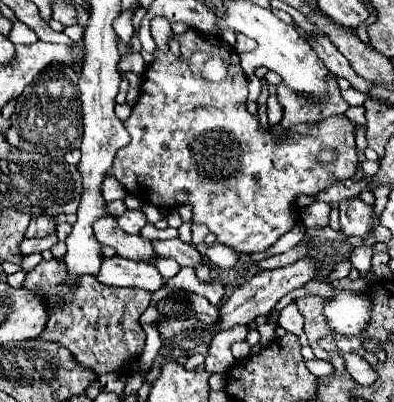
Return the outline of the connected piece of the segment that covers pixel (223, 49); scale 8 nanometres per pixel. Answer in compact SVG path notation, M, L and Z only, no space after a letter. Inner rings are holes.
M156 17L152 21L152 37L156 41L156 51L154 51L154 61L146 67L144 71L144 83L140 87L140 99L138 103L134 105L132 109L132 115L124 121L124 127L126 131L130 133L130 143L126 147L122 147L118 153L116 153L116 159L114 159L114 165L112 165L112 171L110 175L116 177L120 181L120 185L134 197L142 199L142 201L148 201L156 207L176 207L176 205L182 205L182 203L190 203L192 205L192 213L194 213L194 223L204 223L212 233L216 233L218 237L218 243L222 245L228 245L232 247L234 251L238 253L256 253L256 251L266 251L270 245L276 243L276 239L280 235L284 235L286 231L290 231L296 223L298 223L298 209L294 205L294 199L298 195L316 195L318 191L324 191L326 187L342 181L342 179L348 179L348 177L354 177L356 175L356 167L358 167L358 155L356 155L356 143L354 143L354 125L342 115L334 115L334 117L328 117L324 119L322 123L318 125L302 125L300 129L292 129L288 131L286 139L280 143L280 141L274 141L270 137L270 133L266 131L260 131L260 123L258 123L258 117L250 115L248 109L246 109L246 95L248 95L248 79L246 79L246 73L244 69L240 67L240 57L238 53L234 51L234 47L230 47L222 37L214 37L214 35L204 35L196 29L188 29L186 33L178 35L178 41L180 41L180 57L174 57L170 51L168 51L168 39L170 39L172 31L170 31L170 23L162 17ZM320 147L336 147L336 151L340 151L340 163L336 163L336 167L332 167L332 171L324 171L324 167L316 167L316 151L320 151Z

